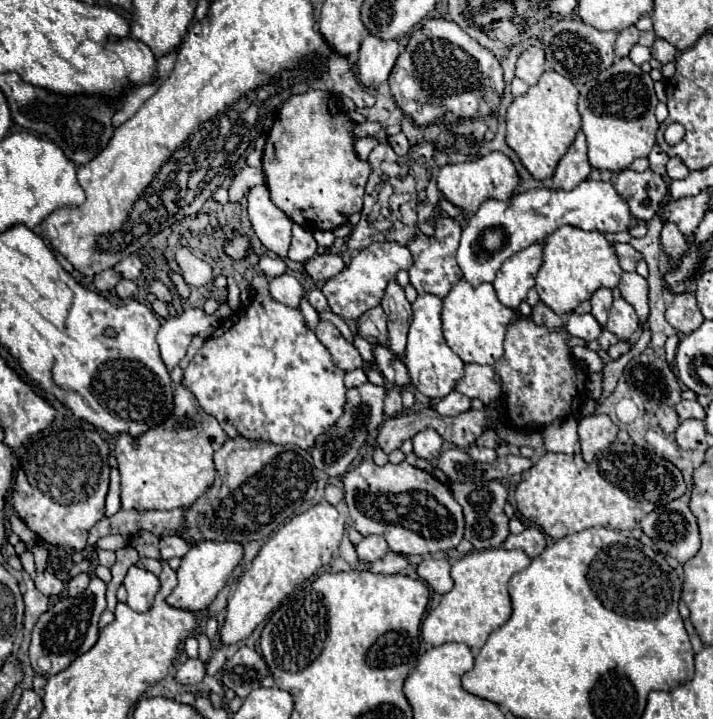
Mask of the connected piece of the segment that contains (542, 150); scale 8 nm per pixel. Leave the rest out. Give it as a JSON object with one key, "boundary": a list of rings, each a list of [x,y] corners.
{"boundary":[[[545,71],[537,85],[529,87],[527,93],[515,97],[515,101],[509,105],[509,109],[507,109],[507,143],[535,179],[549,179],[553,175],[559,159],[567,153],[569,145],[573,143],[575,135],[579,133],[581,115],[577,111],[577,99],[579,99],[579,91],[577,91],[575,83],[571,83],[571,79],[559,75],[557,71]]]}

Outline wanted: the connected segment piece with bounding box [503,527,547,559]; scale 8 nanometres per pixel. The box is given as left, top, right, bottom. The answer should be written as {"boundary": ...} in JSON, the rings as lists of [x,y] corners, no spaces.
{"boundary":[[[529,527],[519,535],[509,535],[503,543],[505,549],[521,549],[525,551],[531,559],[541,555],[541,551],[545,549],[545,535],[537,529],[537,527]]]}

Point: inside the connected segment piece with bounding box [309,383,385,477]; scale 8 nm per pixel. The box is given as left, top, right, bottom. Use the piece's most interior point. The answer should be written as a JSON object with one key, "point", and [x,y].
{"point":[336,449]}

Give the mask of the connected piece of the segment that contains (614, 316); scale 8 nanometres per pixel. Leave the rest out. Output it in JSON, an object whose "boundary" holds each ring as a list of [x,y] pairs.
{"boundary":[[[621,297],[613,301],[611,311],[609,311],[609,321],[605,327],[619,339],[629,339],[633,331],[639,327],[639,317],[635,309]]]}

